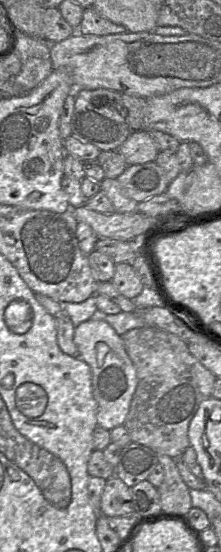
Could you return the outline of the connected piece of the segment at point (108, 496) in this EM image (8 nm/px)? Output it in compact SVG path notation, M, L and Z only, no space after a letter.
M115 474L106 480L101 495L99 516L117 517L134 512L131 488Z

